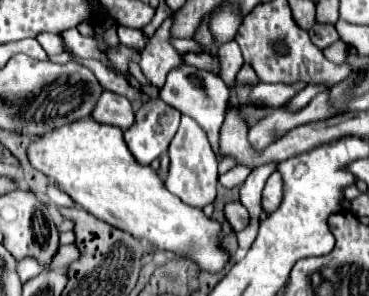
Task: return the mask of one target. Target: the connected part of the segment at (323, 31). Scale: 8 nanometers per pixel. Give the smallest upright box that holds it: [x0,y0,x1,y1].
[311,24,341,50]

